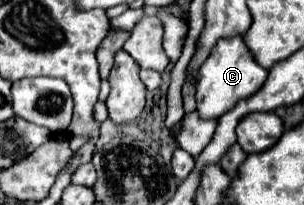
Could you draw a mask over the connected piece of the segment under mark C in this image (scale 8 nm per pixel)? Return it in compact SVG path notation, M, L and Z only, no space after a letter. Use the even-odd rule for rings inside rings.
M233 36L229 40L219 40L217 48L207 56L205 64L199 68L199 80L197 80L197 112L203 118L223 116L237 100L247 98L255 94L263 82L267 80L267 70L261 68L255 60L249 48L243 42L243 36Z

